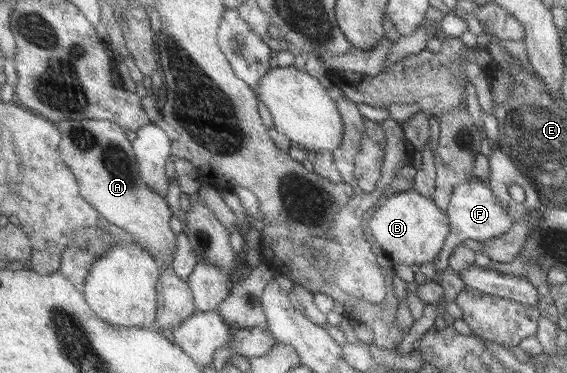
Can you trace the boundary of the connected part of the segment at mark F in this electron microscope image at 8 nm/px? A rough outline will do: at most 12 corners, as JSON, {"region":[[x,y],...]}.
{"region":[[488,182],[455,187],[450,234],[435,259],[441,279],[463,241],[503,237],[515,223]]}

